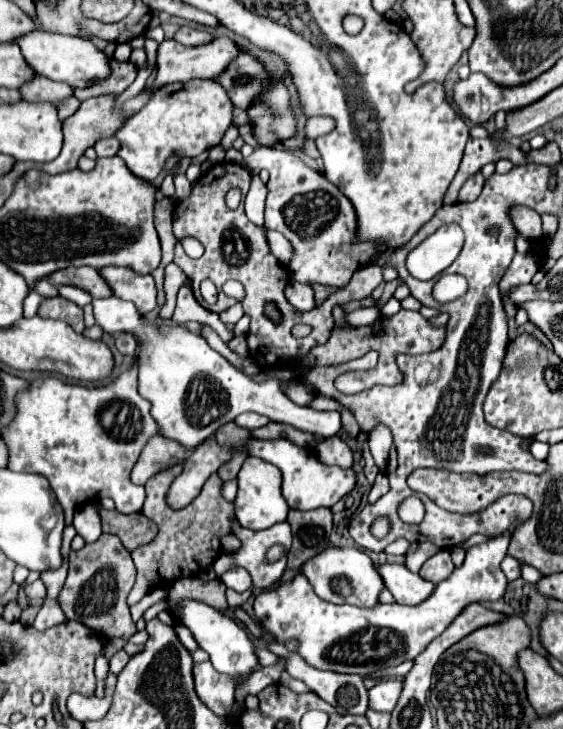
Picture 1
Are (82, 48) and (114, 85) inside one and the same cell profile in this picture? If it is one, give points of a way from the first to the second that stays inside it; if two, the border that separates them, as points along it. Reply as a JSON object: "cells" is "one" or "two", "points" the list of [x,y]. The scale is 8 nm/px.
{"cells":"two","points":[[74,90],[84,90],[91,87],[92,83],[108,80],[112,74],[112,61],[115,60]]}

